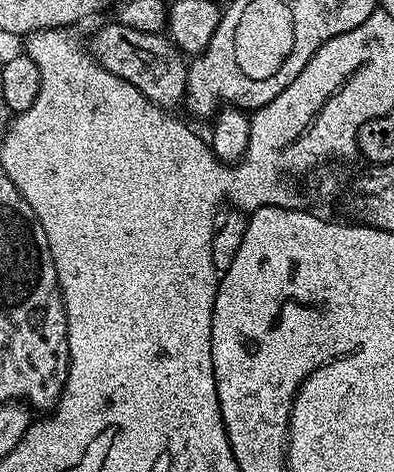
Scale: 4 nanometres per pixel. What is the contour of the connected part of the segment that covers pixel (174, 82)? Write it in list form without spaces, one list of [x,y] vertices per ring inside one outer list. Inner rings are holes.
[[[110,21],[91,37],[88,54],[108,73],[140,89],[140,93],[144,93],[144,97],[158,107],[174,109],[177,103],[179,106],[186,98],[188,63],[182,51],[165,34],[140,33],[140,29],[128,29],[128,25]]]

